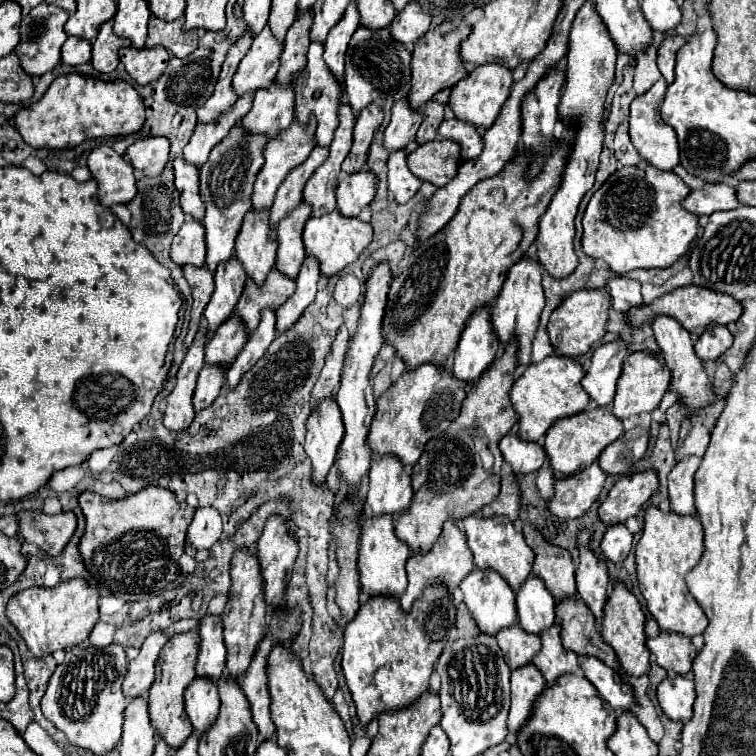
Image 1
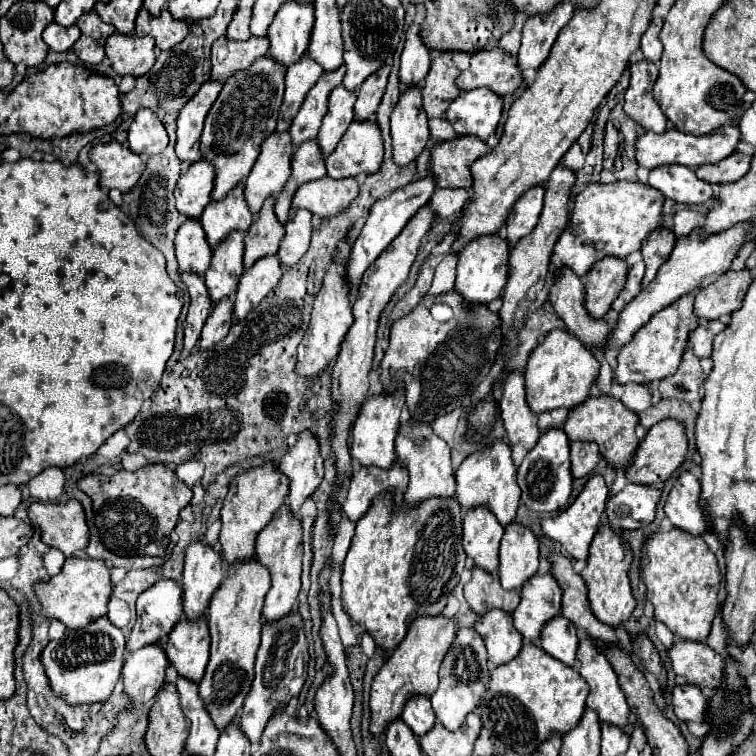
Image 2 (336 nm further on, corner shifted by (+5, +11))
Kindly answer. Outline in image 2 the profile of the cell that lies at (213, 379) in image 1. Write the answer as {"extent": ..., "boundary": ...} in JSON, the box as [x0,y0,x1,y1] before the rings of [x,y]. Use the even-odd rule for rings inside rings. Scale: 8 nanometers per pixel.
{"extent":[199,299,233,351],"boundary":[[[223,299],[213,307],[213,313],[209,315],[201,339],[199,339],[199,349],[207,351],[215,343],[223,341],[231,329],[233,323],[233,299]]]}

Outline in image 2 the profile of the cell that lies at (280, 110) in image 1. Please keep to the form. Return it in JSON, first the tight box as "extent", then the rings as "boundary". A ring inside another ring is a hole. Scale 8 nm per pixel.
{"extent":[269,1,313,67],"boundary":[[[289,1],[281,5],[273,23],[269,25],[269,57],[281,65],[289,67],[297,63],[307,51],[313,27],[313,7]]]}

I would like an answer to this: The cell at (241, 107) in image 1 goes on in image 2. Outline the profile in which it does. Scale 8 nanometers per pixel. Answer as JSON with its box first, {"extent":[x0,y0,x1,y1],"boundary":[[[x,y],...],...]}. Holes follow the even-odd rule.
{"extent":[211,37,269,83],"boundary":[[[219,37],[211,51],[211,77],[221,77],[221,83],[225,83],[229,77],[233,77],[233,73],[247,69],[253,65],[253,61],[265,57],[269,51],[269,39],[251,37],[247,41],[231,41],[227,37]]]}

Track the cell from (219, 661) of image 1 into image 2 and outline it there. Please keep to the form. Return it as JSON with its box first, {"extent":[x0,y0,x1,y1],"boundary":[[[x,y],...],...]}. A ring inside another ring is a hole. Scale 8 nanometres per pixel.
{"extent":[183,541,223,621],"boundary":[[[195,541],[187,547],[183,571],[183,613],[187,619],[199,621],[205,617],[223,575],[223,561],[215,549],[203,545],[203,541]]]}

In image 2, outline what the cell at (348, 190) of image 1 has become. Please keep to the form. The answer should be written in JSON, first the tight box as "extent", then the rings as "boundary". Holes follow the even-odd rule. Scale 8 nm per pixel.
{"extent":[325,121,383,179],"boundary":[[[353,121],[349,125],[347,133],[343,135],[343,139],[339,141],[337,149],[325,159],[325,165],[327,165],[329,177],[347,179],[347,177],[357,177],[361,173],[365,173],[365,175],[377,173],[377,169],[381,167],[381,159],[383,159],[383,139],[381,139],[381,131],[379,131],[377,123]]]}

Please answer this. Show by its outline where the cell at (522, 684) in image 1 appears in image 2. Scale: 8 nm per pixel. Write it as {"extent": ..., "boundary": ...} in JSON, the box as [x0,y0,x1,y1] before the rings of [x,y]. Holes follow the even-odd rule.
{"extent":[475,609,523,667],"boundary":[[[499,609],[485,613],[475,629],[485,641],[489,663],[493,663],[495,667],[509,663],[521,651],[523,645],[521,633],[517,633],[517,629],[513,627],[511,617]]]}

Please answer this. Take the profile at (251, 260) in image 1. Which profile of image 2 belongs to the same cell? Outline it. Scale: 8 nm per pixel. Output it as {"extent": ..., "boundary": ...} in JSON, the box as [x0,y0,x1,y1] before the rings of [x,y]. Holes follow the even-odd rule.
{"extent":[245,133,291,215],"boundary":[[[273,133],[261,145],[261,153],[245,181],[245,199],[253,215],[269,197],[277,197],[291,177],[291,137],[289,133]]]}

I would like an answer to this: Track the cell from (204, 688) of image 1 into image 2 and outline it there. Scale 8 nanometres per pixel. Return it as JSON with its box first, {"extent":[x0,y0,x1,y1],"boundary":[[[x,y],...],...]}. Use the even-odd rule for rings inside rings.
{"extent":[167,619,209,683],"boundary":[[[207,619],[199,621],[179,621],[169,633],[167,659],[177,669],[177,673],[193,683],[199,683],[205,675],[209,661],[209,629]]]}

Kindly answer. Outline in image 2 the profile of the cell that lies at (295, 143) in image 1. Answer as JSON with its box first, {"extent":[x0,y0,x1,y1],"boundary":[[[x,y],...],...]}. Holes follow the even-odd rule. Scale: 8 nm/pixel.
{"extent":[277,55,323,131],"boundary":[[[307,55],[301,57],[299,63],[291,65],[285,75],[285,99],[279,109],[279,121],[277,131],[287,131],[293,119],[293,113],[301,109],[307,91],[317,83],[317,79],[323,75],[321,65],[311,61]]]}

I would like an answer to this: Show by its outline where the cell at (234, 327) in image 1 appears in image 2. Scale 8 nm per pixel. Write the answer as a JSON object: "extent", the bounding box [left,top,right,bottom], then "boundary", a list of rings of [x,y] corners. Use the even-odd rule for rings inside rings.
{"extent":[203,233,243,303],"boundary":[[[233,233],[233,237],[227,237],[215,249],[211,267],[203,275],[211,301],[217,303],[235,295],[237,281],[241,279],[243,271],[243,233]]]}

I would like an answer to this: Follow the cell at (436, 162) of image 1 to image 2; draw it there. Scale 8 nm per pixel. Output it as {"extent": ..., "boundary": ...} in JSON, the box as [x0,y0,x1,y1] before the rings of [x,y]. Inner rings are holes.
{"extent":[431,135,489,187],"boundary":[[[471,135],[435,143],[431,149],[431,173],[437,187],[471,187],[471,165],[489,153],[489,147]]]}

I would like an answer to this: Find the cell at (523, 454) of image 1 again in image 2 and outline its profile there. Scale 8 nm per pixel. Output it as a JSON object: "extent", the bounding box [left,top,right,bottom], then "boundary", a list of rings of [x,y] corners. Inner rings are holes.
{"extent":[499,371,541,451],"boundary":[[[519,371],[509,373],[503,387],[499,409],[507,431],[507,441],[511,445],[523,445],[527,451],[533,449],[541,431],[537,429],[537,415],[525,403],[523,373]]]}

